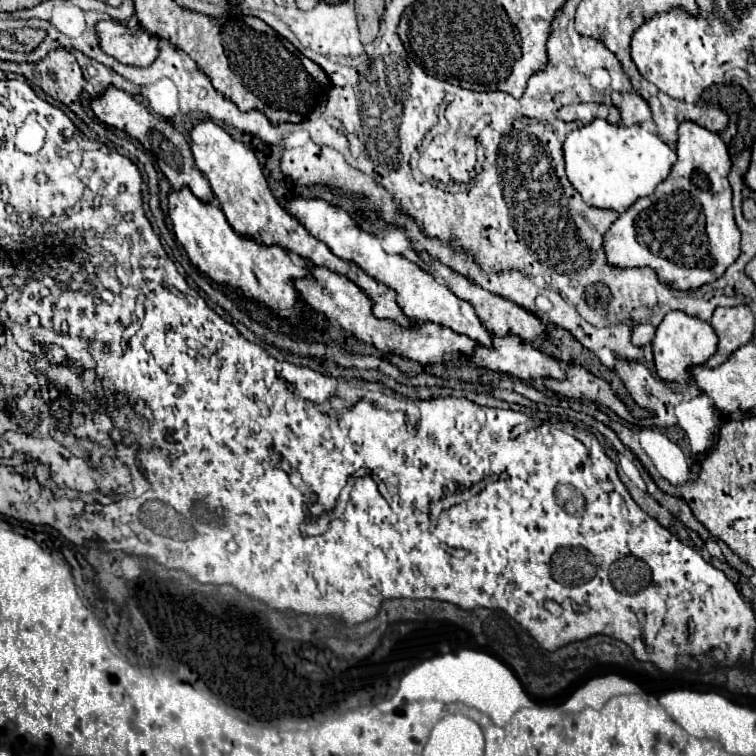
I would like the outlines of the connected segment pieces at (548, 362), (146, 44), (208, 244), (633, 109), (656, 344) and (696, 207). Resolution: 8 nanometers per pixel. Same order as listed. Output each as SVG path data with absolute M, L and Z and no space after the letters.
M492 334L492 350L476 346L472 356L466 356L468 362L472 362L474 366L484 366L496 372L504 372L510 376L516 376L520 380L534 380L534 378L556 378L556 380L564 380L564 368L548 354L540 352L538 348L534 348L528 342L522 342L518 336L506 334L506 336L496 336Z
M102 20L96 24L100 48L122 64L150 66L158 56L158 36L138 28L132 32L126 24L114 20Z
M186 186L180 190L170 190L168 218L172 222L176 240L184 246L192 264L196 264L208 278L220 284L228 284L236 288L238 294L266 304L282 318L300 322L298 294L292 286L292 278L300 278L300 274L308 274L308 270L304 266L296 266L284 248L264 246L254 238L240 236L226 222L216 202L204 202L196 198Z
M612 92L612 102L620 108L624 126L644 124L644 122L652 120L648 102L636 92Z
M682 310L668 312L664 316L662 324L656 328L656 336L654 336L654 342L652 342L654 364L656 364L658 376L666 382L686 382L686 380L690 380L688 366L704 364L716 352L716 344L718 344L716 332L708 322L704 322L696 316L688 316Z
M684 120L678 130L678 160L652 196L632 204L604 234L602 250L612 268L652 268L658 280L676 290L694 290L720 278L740 256L740 230L732 214L728 184L730 156L716 132Z

